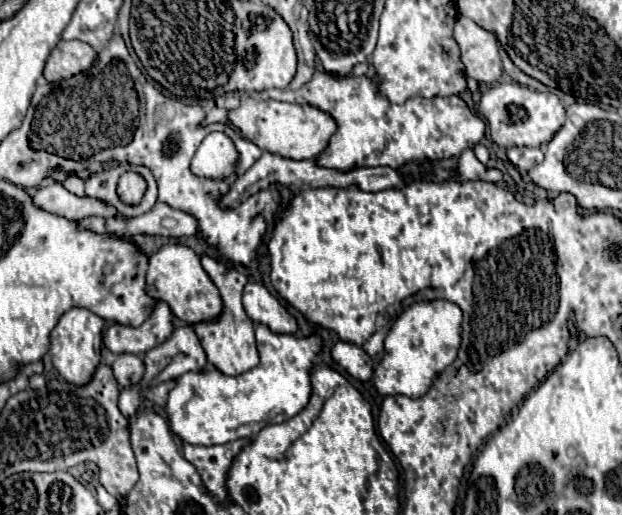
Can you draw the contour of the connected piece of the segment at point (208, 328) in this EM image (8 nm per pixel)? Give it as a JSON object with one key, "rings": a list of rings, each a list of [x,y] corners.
{"rings":[[[202,256],[202,266],[208,272],[210,280],[216,284],[216,288],[220,290],[224,308],[216,320],[198,322],[194,326],[194,332],[198,334],[200,344],[212,366],[216,366],[226,376],[242,374],[242,372],[258,366],[258,352],[256,352],[256,342],[254,342],[254,322],[248,318],[248,314],[242,306],[242,290],[248,280],[242,272],[230,270],[226,264],[222,264],[216,258],[210,258],[210,256]]]}

